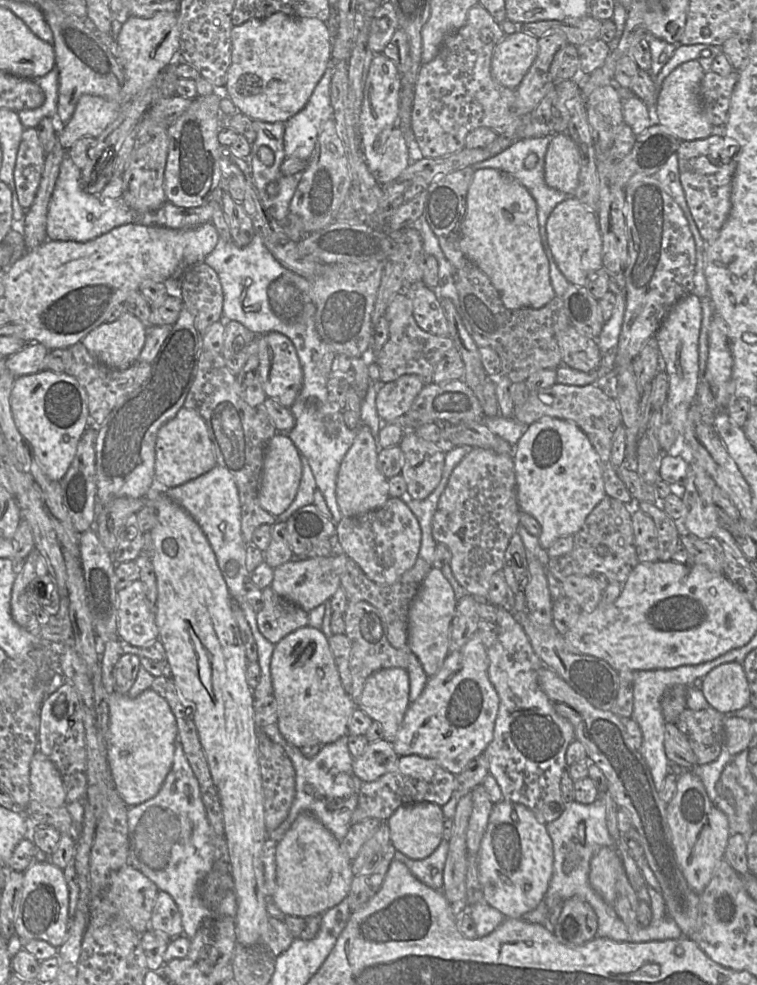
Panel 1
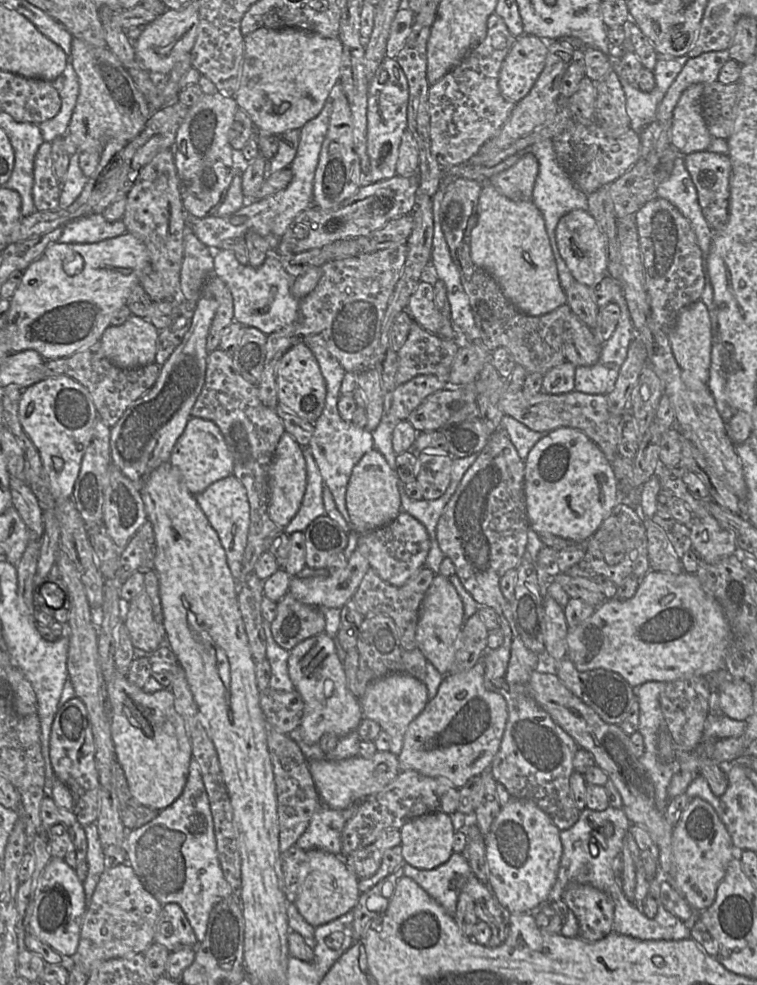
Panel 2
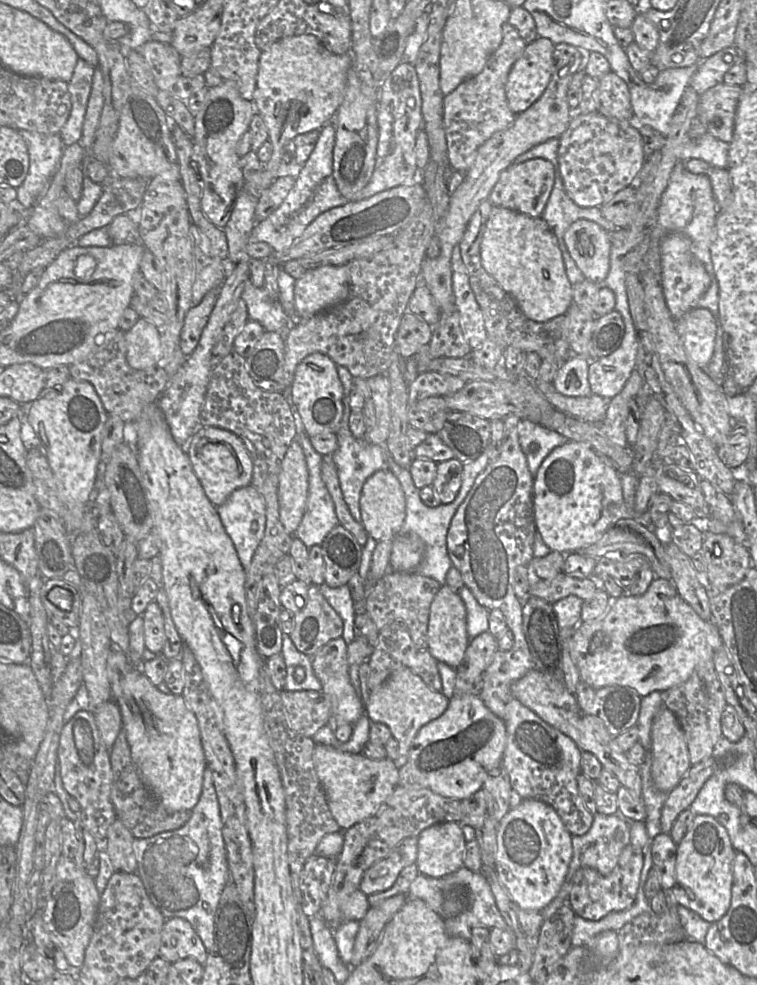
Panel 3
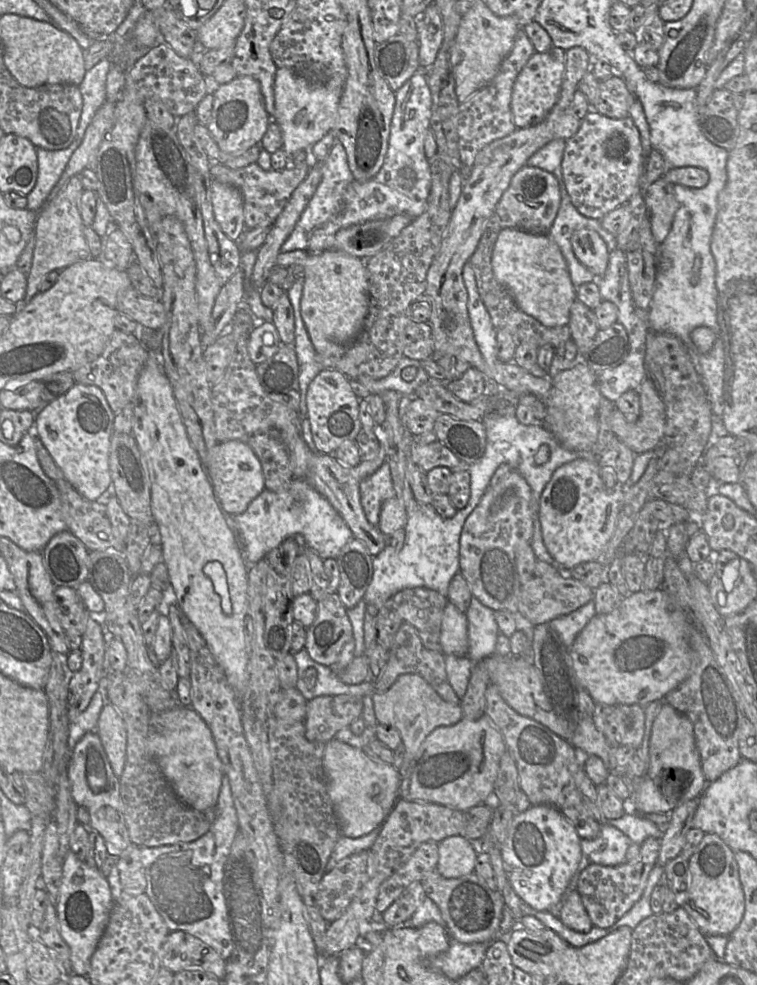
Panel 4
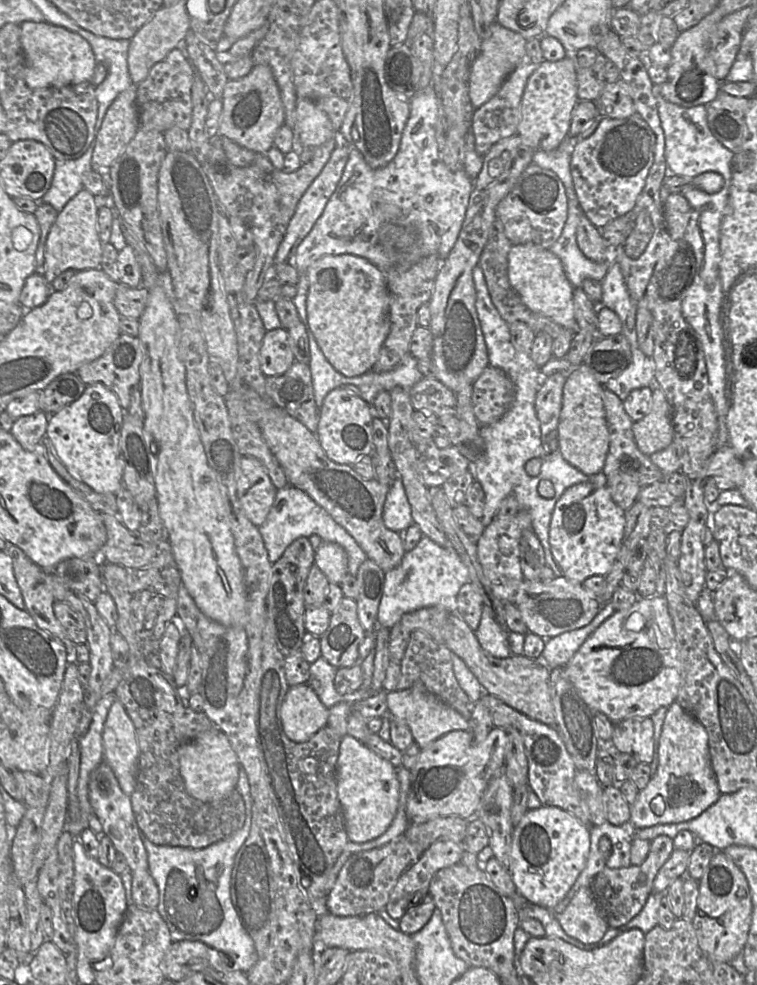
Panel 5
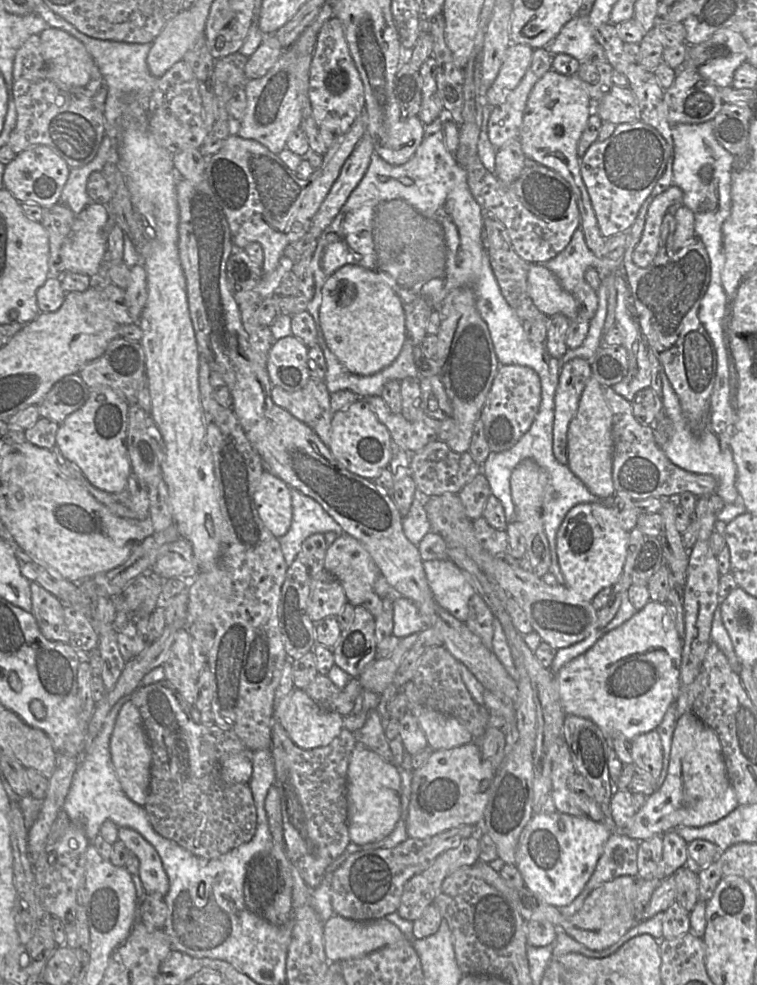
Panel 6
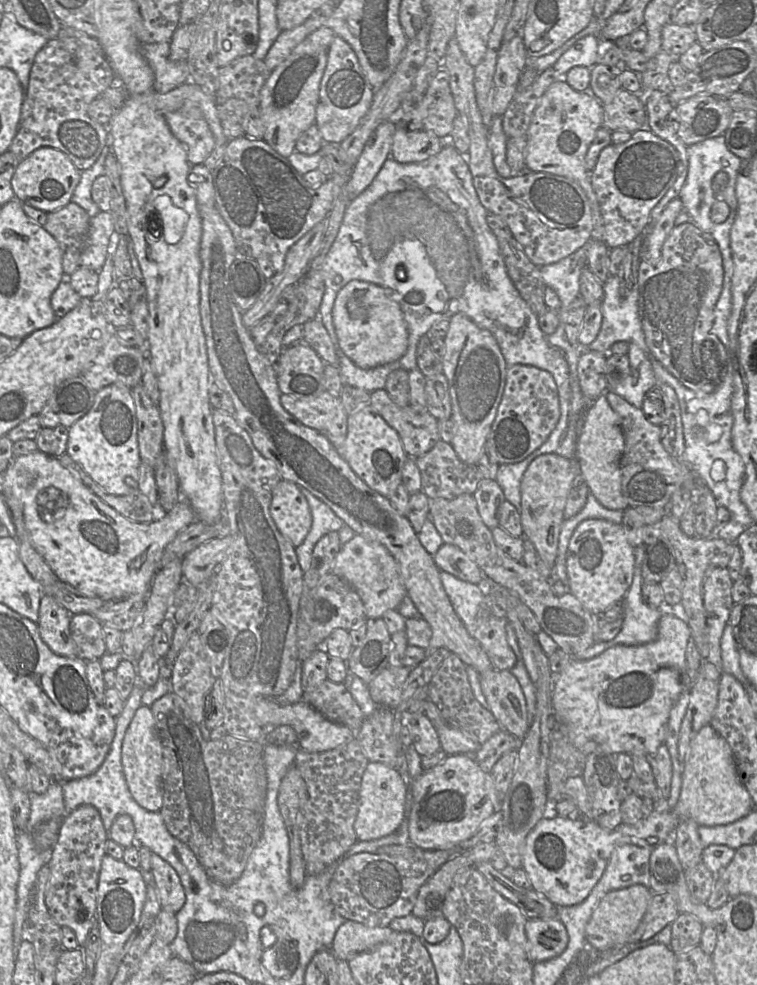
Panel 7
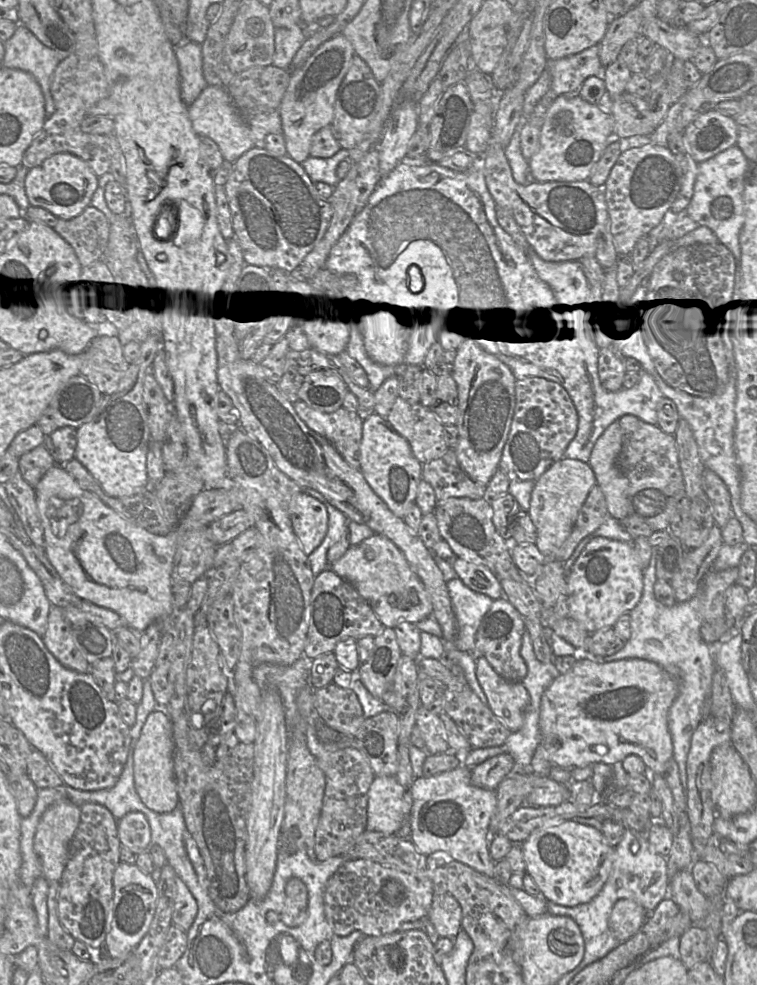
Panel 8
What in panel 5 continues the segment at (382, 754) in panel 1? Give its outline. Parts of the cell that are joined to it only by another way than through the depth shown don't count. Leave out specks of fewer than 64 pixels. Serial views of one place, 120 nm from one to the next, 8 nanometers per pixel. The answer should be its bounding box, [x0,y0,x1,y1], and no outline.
[337,735,400,843]

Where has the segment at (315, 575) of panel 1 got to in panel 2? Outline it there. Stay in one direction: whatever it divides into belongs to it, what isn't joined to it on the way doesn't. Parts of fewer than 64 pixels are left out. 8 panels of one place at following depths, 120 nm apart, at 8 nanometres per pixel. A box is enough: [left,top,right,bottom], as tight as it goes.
[288,550,370,608]

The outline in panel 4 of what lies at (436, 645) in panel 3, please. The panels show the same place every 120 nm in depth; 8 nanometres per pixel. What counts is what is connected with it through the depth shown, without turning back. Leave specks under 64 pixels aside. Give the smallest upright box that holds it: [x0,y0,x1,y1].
[440,602,469,655]

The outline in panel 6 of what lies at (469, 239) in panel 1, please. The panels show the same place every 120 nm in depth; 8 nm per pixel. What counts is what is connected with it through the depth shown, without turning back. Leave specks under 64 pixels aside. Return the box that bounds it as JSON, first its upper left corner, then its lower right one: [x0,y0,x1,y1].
[527,264,578,317]

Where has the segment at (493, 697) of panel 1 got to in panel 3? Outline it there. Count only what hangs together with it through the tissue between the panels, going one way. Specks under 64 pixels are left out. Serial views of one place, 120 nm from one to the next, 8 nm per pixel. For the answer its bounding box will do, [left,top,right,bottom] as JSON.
[398,695,506,800]

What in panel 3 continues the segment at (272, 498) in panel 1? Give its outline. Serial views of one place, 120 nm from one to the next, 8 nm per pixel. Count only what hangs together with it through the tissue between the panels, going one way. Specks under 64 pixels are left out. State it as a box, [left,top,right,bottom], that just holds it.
[278,440,308,535]

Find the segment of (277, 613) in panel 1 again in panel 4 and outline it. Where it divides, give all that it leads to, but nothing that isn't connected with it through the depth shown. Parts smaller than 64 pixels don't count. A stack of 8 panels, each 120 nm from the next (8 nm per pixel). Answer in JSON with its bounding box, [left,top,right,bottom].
[304,593,353,667]

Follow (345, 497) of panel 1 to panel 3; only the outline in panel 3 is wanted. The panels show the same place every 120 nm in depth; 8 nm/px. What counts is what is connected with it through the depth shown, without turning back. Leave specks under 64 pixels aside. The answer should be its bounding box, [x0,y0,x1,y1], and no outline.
[360,468,405,541]

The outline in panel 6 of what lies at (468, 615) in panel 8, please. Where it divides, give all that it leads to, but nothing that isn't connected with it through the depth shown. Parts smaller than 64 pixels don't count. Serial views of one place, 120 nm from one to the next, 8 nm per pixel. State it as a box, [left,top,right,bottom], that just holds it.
[423,559,476,623]

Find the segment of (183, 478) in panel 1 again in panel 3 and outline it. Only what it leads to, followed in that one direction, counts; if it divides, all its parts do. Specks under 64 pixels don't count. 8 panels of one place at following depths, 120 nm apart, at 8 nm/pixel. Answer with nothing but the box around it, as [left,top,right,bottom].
[186,427,251,507]

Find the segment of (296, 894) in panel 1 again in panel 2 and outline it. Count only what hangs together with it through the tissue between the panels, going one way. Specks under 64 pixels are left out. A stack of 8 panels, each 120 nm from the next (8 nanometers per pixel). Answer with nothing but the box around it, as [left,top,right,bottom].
[293,849,361,927]

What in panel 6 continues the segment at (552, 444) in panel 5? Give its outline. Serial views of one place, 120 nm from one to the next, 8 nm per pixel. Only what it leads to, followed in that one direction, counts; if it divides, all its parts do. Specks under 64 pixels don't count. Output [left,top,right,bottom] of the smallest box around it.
[553,359,592,465]

